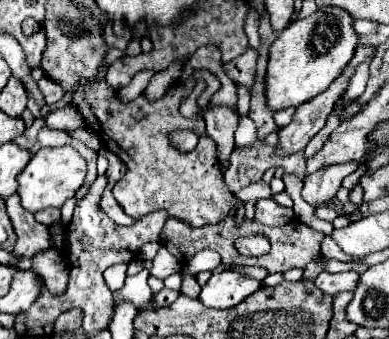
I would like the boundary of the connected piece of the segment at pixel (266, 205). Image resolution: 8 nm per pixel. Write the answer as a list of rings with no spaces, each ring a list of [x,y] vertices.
[[[272,198],[258,200],[256,202],[256,220],[262,224],[268,224],[268,226],[282,226],[282,224],[294,220],[294,210],[280,206]]]

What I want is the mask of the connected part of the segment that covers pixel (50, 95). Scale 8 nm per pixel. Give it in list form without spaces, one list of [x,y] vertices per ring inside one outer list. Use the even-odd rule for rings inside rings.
[[[40,78],[38,80],[38,88],[42,90],[42,94],[44,94],[44,100],[47,103],[54,103],[61,100],[64,96],[64,90],[56,84],[56,82],[52,82],[50,78]]]

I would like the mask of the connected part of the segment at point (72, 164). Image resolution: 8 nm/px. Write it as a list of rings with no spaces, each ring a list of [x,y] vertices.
[[[72,146],[40,148],[36,154],[32,154],[26,168],[18,174],[18,194],[22,206],[30,212],[38,212],[50,206],[60,208],[68,198],[76,194],[76,190],[84,182],[84,176],[86,176],[86,162]]]

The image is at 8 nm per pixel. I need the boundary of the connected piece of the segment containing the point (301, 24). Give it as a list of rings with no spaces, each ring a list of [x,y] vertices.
[[[328,6],[318,8],[312,16],[292,22],[284,28],[270,48],[270,62],[266,74],[266,98],[272,110],[282,110],[288,106],[300,106],[308,102],[316,92],[328,88],[328,84],[342,74],[344,66],[352,60],[358,34],[354,30],[354,18],[348,16],[344,8]]]

